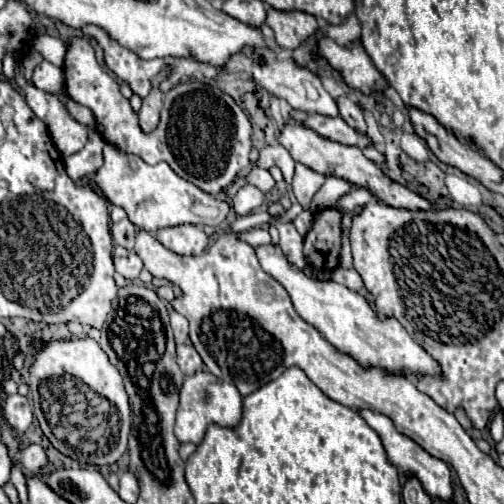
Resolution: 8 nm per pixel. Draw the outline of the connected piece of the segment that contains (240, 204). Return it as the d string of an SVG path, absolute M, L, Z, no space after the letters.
M247 184L247 186L241 186L233 198L233 210L243 216L243 214L249 214L251 210L259 208L261 204L265 202L265 194L253 186L253 184Z

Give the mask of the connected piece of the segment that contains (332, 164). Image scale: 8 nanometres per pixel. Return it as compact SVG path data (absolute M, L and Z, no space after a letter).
M295 122L295 124L285 124L281 128L281 132L277 134L277 140L281 146L287 148L287 152L291 154L291 158L295 162L301 162L305 166L309 166L311 170L319 172L319 174L333 174L333 176L339 176L339 178L345 178L349 180L351 184L359 184L359 186L365 186L369 190L373 190L379 200L383 204L389 204L389 206L395 206L395 208L407 208L407 210L427 210L431 208L431 204L421 198L419 194L411 192L409 188L397 184L397 182L391 182L381 170L377 164L373 164L371 160L367 160L359 148L355 146L345 146L341 142L333 142L329 138L323 138L319 134L315 134L311 128L307 128L305 124L301 122Z

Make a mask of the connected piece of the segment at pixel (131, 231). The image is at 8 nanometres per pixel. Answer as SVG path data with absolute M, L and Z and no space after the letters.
M123 218L115 224L111 224L111 236L113 236L113 244L119 244L127 250L133 250L135 244L135 226L131 224L129 218Z

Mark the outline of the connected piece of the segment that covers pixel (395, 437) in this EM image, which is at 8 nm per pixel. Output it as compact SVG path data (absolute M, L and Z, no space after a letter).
M359 410L361 418L379 434L381 442L383 442L383 448L387 452L387 458L389 462L399 468L401 472L405 474L413 474L415 478L419 478L419 482L423 484L423 490L431 496L439 496L441 500L451 500L453 498L453 488L451 488L451 472L449 472L449 466L439 460L439 458L433 458L431 454L427 454L419 444L415 444L411 438L407 438L405 434L399 434L395 430L395 424L391 422L391 418L383 418L383 414L375 414L371 410Z

